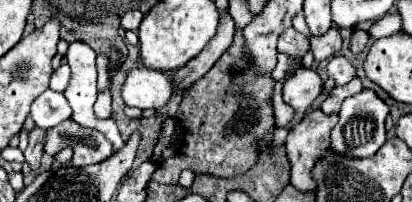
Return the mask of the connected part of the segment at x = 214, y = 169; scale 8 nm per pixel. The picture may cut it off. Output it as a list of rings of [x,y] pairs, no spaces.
[[[237,31],[231,49],[221,55],[221,59],[203,79],[187,89],[177,113],[183,131],[183,143],[177,149],[177,155],[167,159],[165,163],[159,163],[153,175],[157,183],[175,185],[183,169],[217,177],[235,177],[255,165],[259,155],[255,141],[275,129],[275,115],[271,105],[273,81],[269,75],[257,77],[253,71],[229,75],[229,65],[235,59],[239,61],[243,57],[243,35],[241,31]]]

